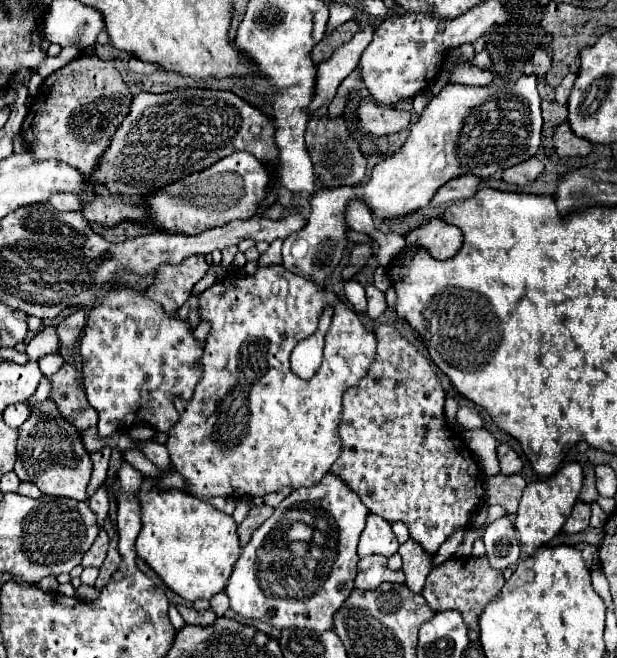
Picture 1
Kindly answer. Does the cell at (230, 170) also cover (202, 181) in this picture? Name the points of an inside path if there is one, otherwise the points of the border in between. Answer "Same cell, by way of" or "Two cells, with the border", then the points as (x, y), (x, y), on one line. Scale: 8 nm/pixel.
Same cell, by way of (216, 168)

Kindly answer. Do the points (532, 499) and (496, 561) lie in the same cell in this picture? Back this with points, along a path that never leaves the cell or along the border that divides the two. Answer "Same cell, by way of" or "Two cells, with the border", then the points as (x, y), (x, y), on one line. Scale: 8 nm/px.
Two cells, with the border (514, 522), (516, 531), (518, 532), (520, 553)

